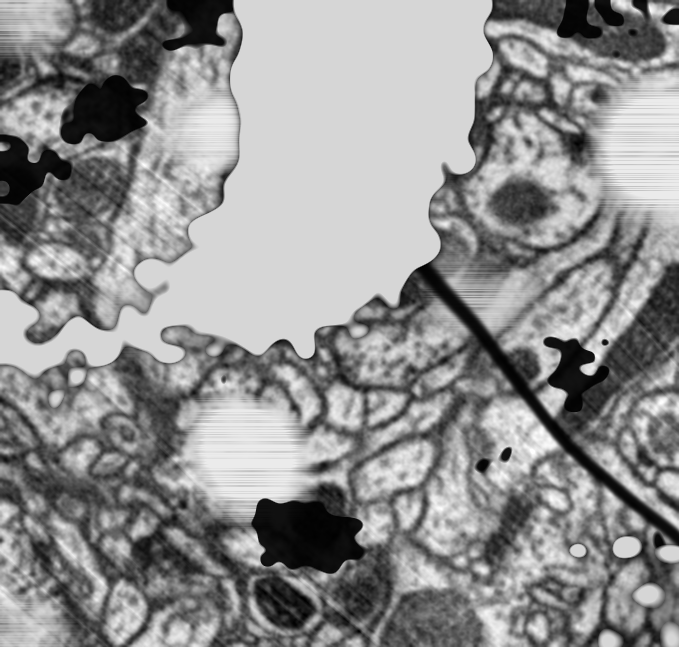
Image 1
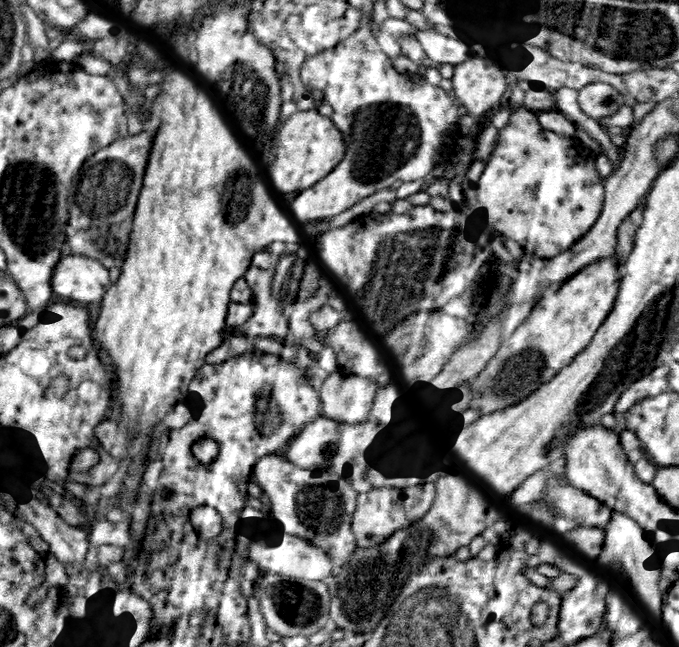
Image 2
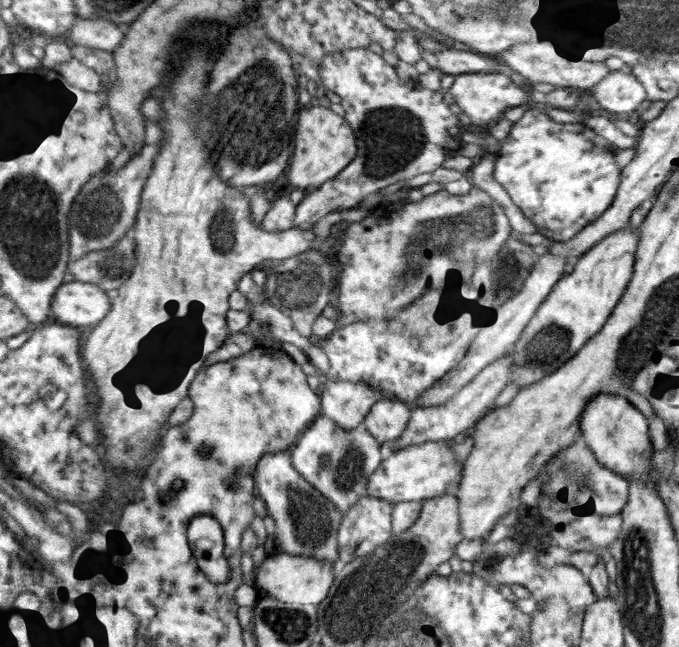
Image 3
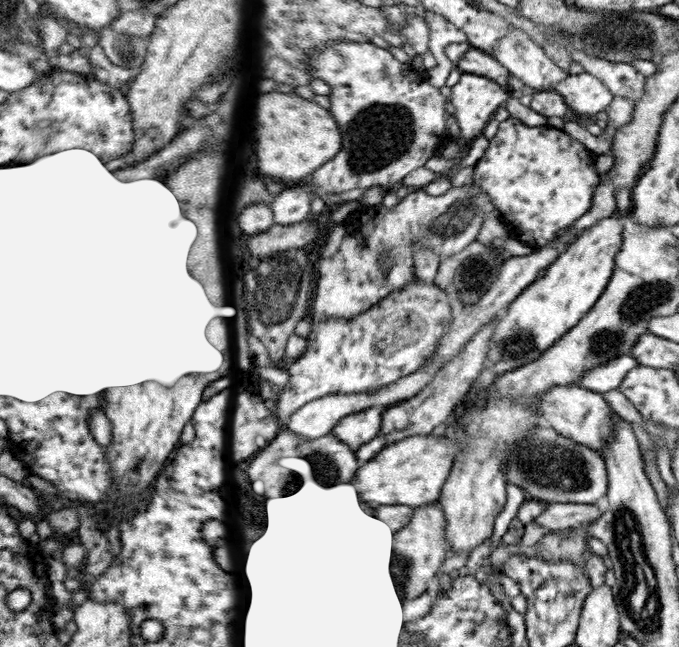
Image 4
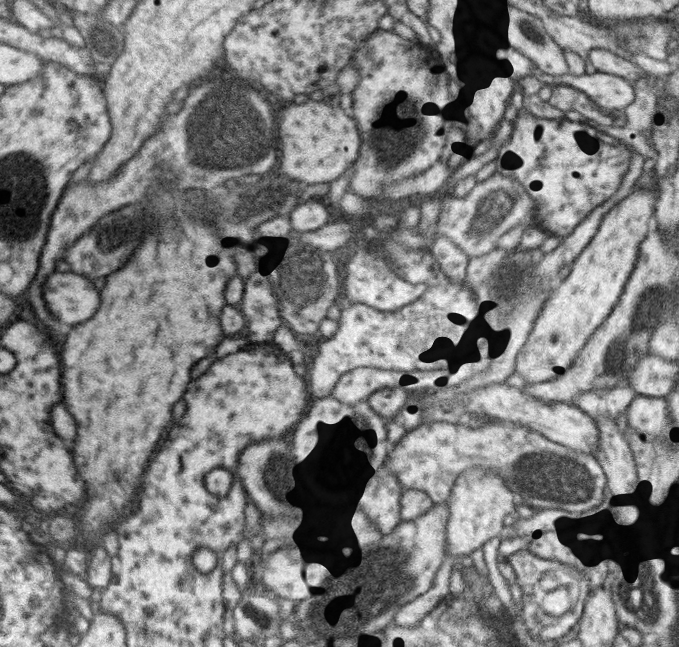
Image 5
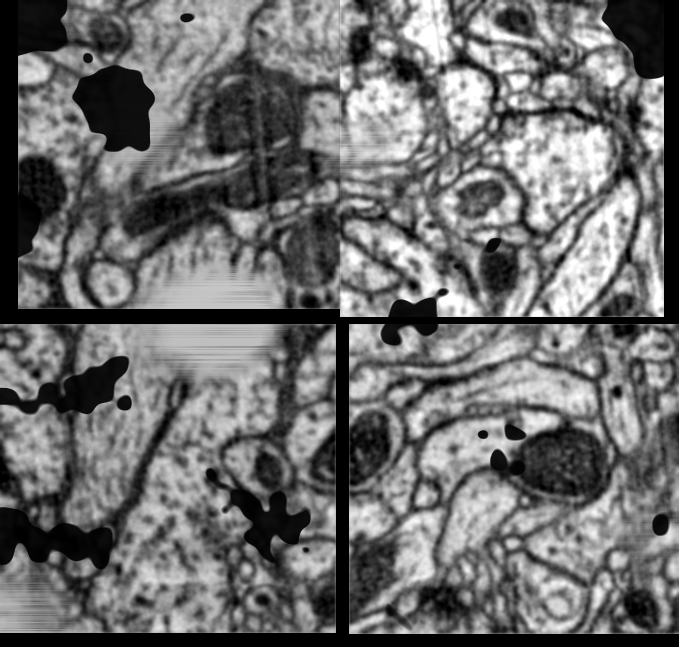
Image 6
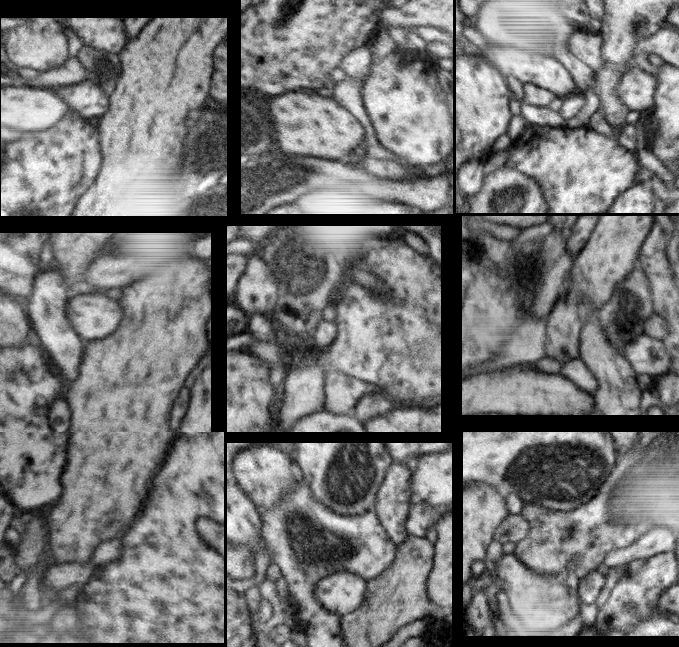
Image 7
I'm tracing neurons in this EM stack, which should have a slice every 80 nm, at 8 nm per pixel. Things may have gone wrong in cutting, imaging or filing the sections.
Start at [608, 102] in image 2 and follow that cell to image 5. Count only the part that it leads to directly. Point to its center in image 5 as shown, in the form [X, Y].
[608, 92]

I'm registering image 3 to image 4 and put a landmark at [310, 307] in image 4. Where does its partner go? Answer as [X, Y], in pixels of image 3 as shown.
[339, 294]

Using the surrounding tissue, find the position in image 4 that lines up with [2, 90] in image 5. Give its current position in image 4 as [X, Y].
[10, 100]

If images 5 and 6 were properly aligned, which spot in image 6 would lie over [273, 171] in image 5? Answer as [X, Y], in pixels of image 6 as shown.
[296, 149]

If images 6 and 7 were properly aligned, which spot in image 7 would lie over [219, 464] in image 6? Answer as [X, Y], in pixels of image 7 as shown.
[234, 483]

